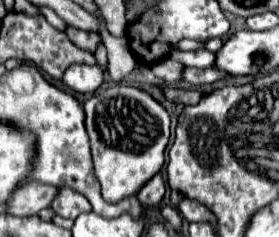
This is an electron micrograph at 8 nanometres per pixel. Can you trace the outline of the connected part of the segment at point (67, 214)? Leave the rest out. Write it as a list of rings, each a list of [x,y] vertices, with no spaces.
[[[60,188],[58,196],[54,198],[52,210],[54,210],[58,216],[76,220],[80,214],[90,212],[92,206],[90,206],[90,202],[88,202],[80,192],[76,192],[76,190],[72,190],[72,188]]]

